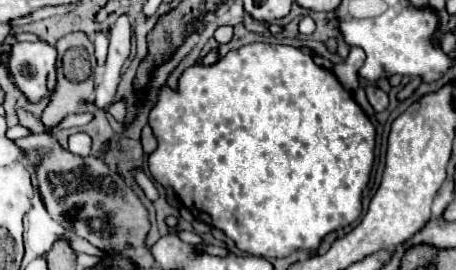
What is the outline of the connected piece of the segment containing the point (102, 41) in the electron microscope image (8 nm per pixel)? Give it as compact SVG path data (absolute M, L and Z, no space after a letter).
M94 33L94 47L96 47L96 59L98 65L102 65L106 61L106 53L108 53L108 35L106 33Z

